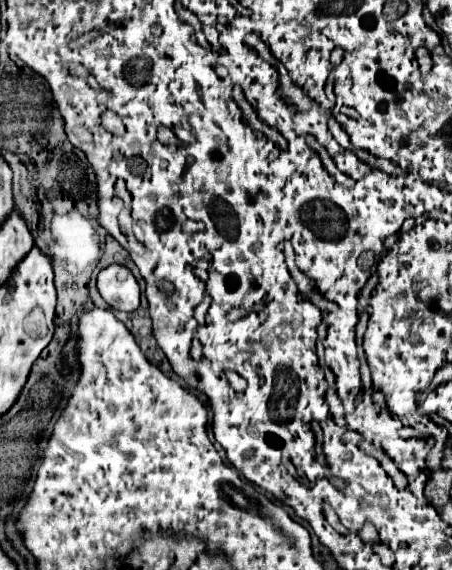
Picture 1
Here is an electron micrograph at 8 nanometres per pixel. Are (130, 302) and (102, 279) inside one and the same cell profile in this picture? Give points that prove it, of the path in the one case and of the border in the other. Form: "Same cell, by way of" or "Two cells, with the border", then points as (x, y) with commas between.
Same cell, by way of (115, 289)

